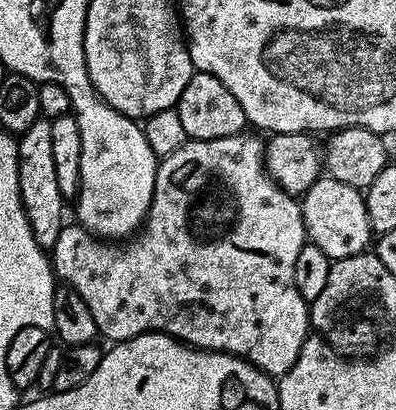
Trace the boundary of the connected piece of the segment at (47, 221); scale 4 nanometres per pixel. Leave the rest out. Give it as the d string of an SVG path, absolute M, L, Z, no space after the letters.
M39 118L28 125L23 135L17 136L18 145L18 180L20 181L20 197L24 205L24 213L30 222L36 241L44 249L53 249L56 237L60 237L60 229L64 225L62 206L64 200L60 193L60 181L56 181L56 161L52 157L52 122Z

